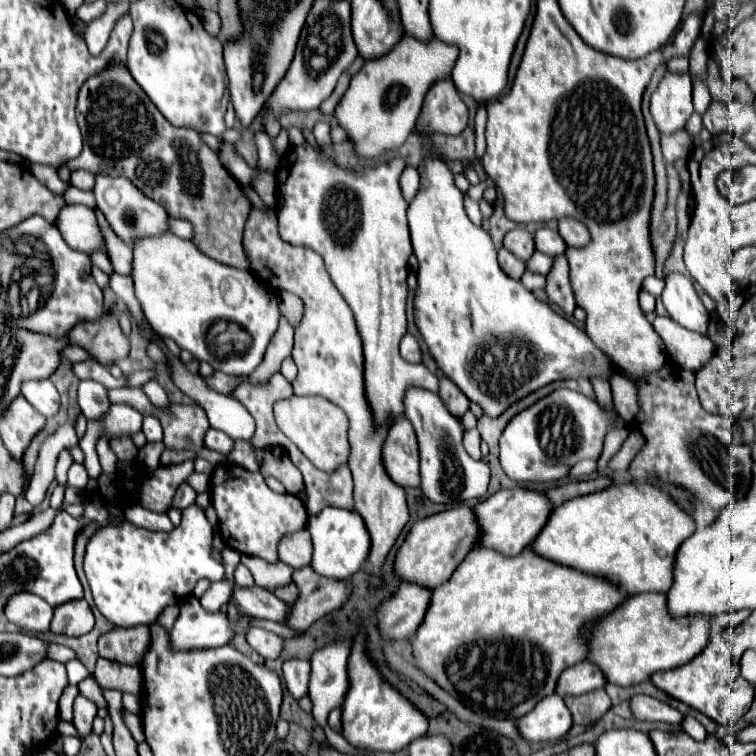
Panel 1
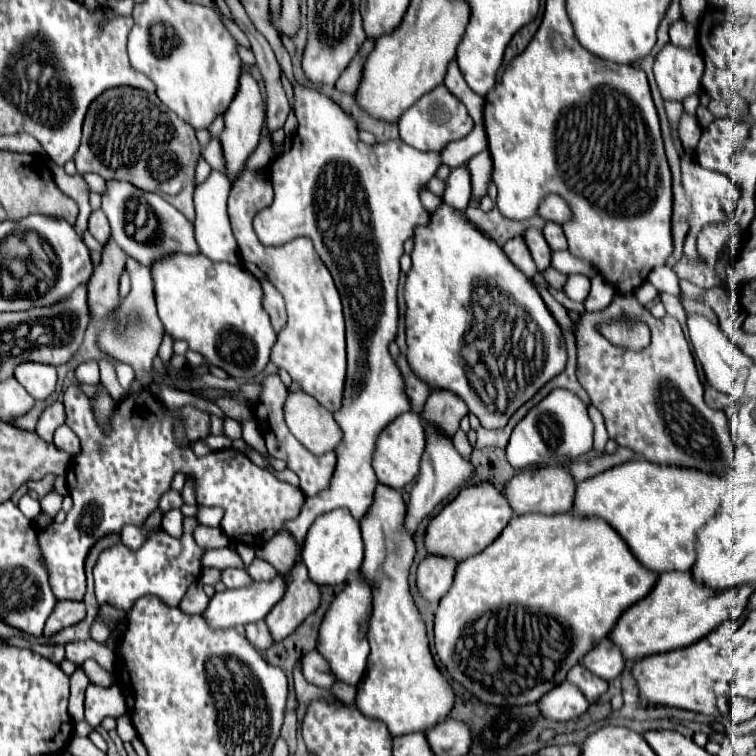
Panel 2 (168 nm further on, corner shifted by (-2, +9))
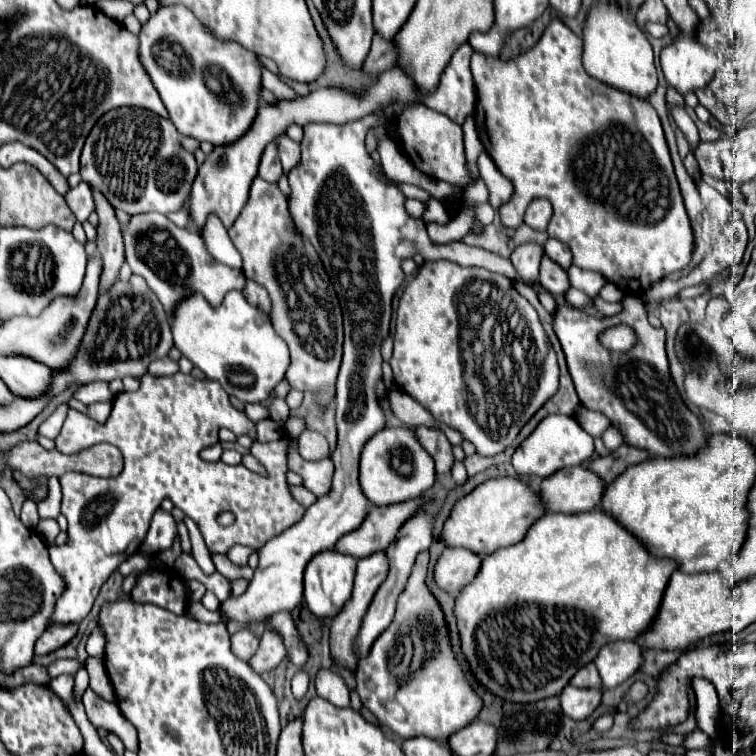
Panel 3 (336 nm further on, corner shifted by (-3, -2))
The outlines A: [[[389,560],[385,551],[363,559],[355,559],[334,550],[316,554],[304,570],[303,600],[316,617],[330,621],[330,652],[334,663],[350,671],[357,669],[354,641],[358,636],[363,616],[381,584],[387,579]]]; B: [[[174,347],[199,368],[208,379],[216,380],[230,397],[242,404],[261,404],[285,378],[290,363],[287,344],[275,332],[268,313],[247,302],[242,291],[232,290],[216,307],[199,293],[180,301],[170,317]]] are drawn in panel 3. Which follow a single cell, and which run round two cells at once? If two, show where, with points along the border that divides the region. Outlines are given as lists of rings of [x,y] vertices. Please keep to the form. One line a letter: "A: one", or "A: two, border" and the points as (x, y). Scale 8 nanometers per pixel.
A: two, border (358, 559), (350, 597), (342, 610), (331, 621)
B: one

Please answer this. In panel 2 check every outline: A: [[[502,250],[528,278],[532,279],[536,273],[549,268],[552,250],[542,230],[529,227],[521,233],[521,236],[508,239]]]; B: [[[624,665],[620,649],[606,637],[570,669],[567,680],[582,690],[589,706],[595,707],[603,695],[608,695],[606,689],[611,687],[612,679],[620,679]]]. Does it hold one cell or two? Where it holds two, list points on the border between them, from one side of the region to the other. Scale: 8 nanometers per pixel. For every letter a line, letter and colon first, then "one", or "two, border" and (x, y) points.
A: two, border (521, 235), (530, 254), (538, 272)
B: two, border (578, 664), (594, 674), (610, 684)

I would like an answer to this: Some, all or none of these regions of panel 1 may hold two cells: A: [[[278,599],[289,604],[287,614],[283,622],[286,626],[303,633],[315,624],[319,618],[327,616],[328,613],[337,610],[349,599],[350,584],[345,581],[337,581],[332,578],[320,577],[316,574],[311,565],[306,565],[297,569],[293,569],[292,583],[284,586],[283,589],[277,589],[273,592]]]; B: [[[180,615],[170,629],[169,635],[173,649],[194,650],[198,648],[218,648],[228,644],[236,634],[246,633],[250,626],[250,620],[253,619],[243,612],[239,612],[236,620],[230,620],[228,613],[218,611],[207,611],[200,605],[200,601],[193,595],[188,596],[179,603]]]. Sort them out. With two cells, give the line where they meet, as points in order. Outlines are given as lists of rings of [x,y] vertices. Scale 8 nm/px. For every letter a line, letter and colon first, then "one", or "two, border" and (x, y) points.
A: two, border (292, 582), (296, 588), (296, 596), (288, 603)
B: one

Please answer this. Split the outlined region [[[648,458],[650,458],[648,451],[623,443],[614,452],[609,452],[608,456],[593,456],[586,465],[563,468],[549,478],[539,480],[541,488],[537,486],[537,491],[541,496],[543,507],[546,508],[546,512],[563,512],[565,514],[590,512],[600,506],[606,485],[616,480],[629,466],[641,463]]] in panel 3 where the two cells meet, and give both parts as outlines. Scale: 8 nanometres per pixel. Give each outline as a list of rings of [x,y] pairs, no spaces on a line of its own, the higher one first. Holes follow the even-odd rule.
[[[623,443],[614,452],[609,452],[608,456],[593,456],[586,466],[595,474],[598,474],[608,485],[613,480],[616,480],[620,474],[623,474],[629,466],[641,463],[644,460],[648,460],[648,458],[650,458],[648,451],[630,447]]]
[[[586,465],[563,468],[538,482],[546,512],[578,514],[600,506],[606,482]]]

